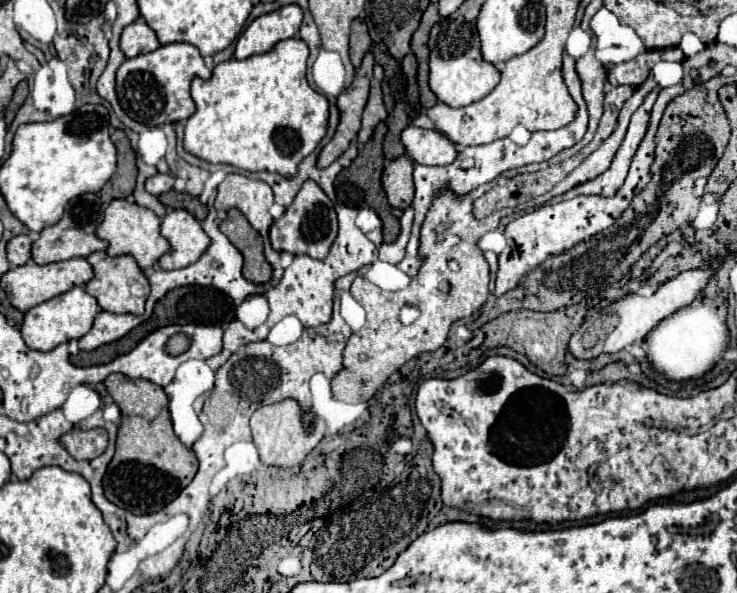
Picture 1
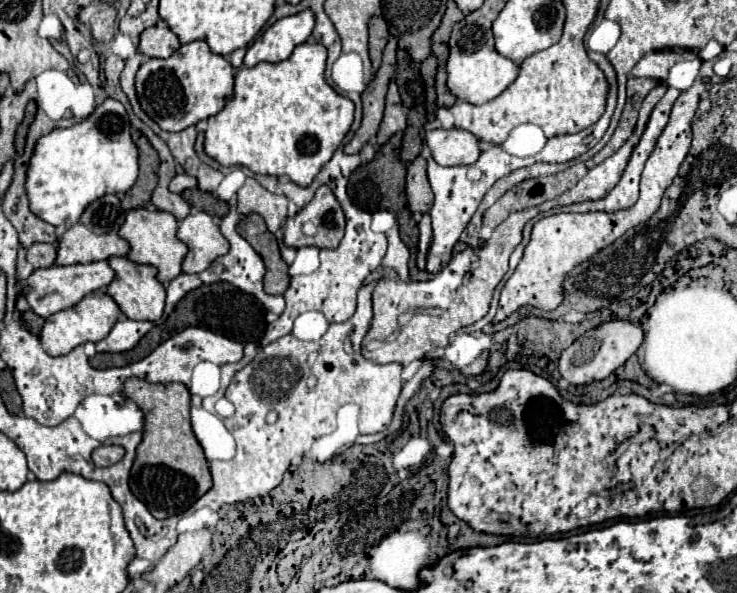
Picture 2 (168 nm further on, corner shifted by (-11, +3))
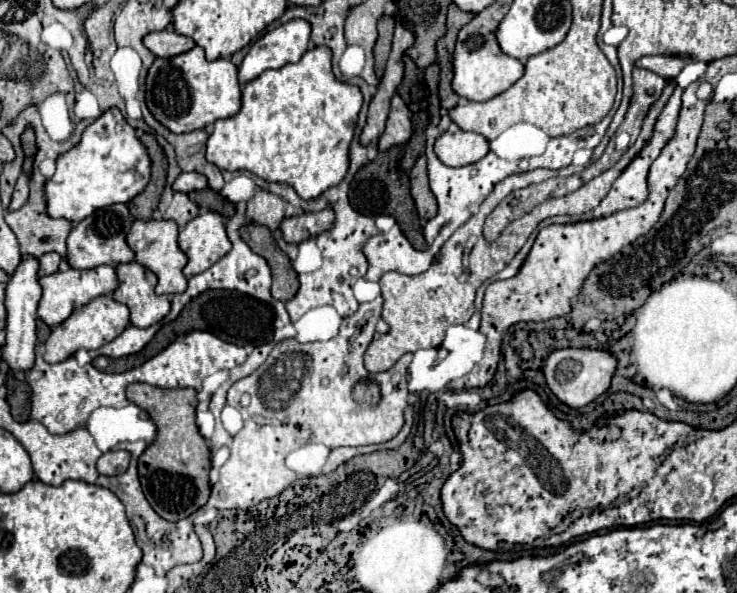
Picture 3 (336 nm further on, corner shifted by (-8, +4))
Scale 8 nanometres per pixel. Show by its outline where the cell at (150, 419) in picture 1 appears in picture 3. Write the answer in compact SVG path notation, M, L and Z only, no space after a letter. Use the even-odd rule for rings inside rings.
M132 383L126 389L128 401L144 407L158 427L158 437L148 447L138 463L140 483L152 509L166 521L190 517L206 505L210 497L210 449L196 425L196 391L194 389L160 389L146 383ZM206 463L206 469L204 469ZM206 471L206 475L204 475ZM206 479L206 481L204 481Z

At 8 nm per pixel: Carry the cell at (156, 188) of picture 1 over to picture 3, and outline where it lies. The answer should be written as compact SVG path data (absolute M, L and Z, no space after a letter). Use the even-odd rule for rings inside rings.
M182 173L176 183L172 185L174 191L180 191L180 193L190 193L190 191L200 191L200 189L206 189L208 187L208 179L200 173Z

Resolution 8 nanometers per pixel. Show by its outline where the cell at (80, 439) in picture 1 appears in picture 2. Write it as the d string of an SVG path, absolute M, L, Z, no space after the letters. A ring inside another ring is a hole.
M99 446L93 450L95 466L111 466L123 458L125 450L121 446Z

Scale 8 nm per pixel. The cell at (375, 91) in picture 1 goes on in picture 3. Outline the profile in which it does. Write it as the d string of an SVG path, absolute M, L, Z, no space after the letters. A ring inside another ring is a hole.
M400 95L392 97L392 109L390 109L390 117L386 123L386 131L380 137L378 149L386 151L392 145L404 145L410 141L412 135L412 121L410 121L410 111L406 107L406 103L400 99Z

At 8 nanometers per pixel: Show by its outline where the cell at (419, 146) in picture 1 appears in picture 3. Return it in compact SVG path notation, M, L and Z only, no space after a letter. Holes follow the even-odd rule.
M458 129L456 133L442 133L436 139L434 151L444 165L462 167L480 161L490 149L486 137L482 137L480 133L468 133Z

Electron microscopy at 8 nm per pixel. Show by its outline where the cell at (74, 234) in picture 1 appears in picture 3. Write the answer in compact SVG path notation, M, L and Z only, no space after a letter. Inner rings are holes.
M116 203L94 211L90 217L82 219L68 235L68 263L74 269L94 269L98 265L120 265L132 263L134 251L126 245L126 235L134 223L128 207L124 203Z

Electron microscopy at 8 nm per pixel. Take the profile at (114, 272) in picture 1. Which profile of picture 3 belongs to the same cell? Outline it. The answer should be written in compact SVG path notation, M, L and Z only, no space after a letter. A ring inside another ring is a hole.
M132 261L118 265L116 273L120 285L114 291L114 299L130 309L134 327L146 329L170 313L170 297L154 293L158 279L150 269Z

